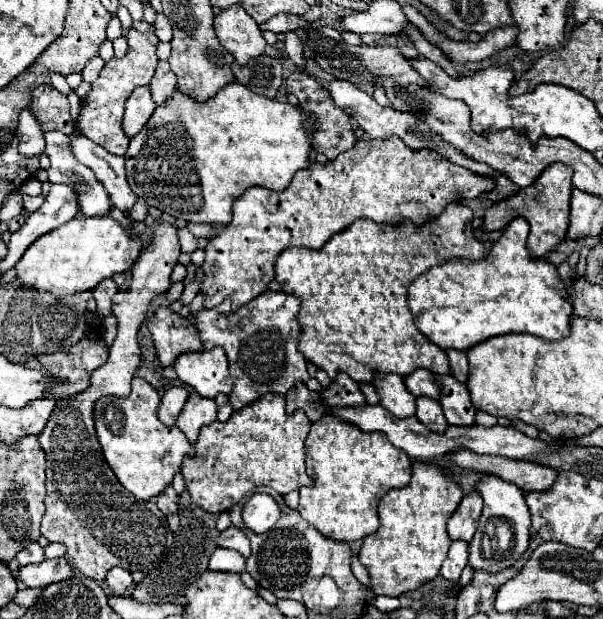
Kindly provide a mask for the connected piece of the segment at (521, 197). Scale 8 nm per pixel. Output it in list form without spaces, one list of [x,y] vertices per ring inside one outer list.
[[[552,163],[542,171],[542,175],[530,187],[520,189],[516,195],[496,203],[494,207],[510,207],[512,217],[524,217],[530,225],[528,249],[532,257],[544,257],[554,251],[554,247],[564,239],[570,223],[570,193],[572,193],[572,169],[564,163]]]

